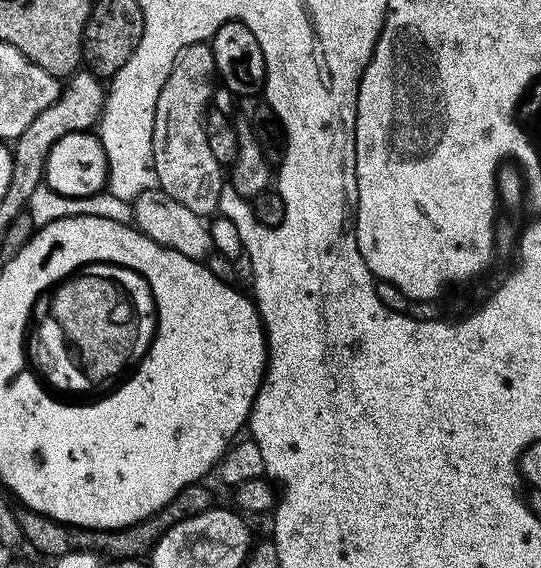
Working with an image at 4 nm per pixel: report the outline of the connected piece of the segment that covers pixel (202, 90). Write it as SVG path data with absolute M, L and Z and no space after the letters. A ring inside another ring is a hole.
M210 43L185 46L177 54L173 70L169 70L169 78L165 78L165 86L161 86L153 118L153 162L158 188L169 194L173 202L181 202L181 206L204 218L215 212L223 196L223 184L225 188L225 172L209 150L205 123L205 113L212 107L211 83L214 85L216 80Z

